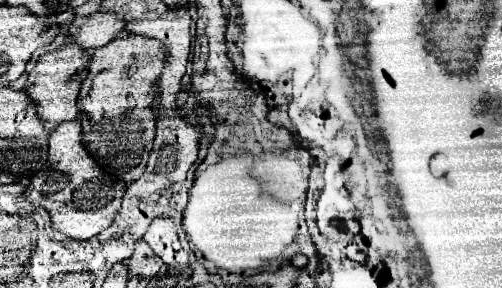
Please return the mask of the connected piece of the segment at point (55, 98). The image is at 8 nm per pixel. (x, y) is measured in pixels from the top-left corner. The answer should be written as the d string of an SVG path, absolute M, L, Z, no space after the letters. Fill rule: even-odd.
M68 44L58 50L46 52L34 70L28 74L28 84L26 92L32 98L32 102L38 108L38 114L42 120L52 120L52 122L66 122L78 116L76 100L80 92L80 84L84 82L84 76L88 76L88 62L92 54L86 48L80 48L78 44Z

